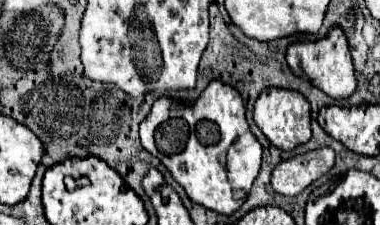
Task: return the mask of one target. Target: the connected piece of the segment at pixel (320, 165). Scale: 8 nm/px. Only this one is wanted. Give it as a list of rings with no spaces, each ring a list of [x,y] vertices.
[[[318,147],[314,151],[294,155],[282,161],[272,171],[272,187],[280,195],[298,195],[302,193],[312,181],[322,177],[334,167],[334,149],[332,147]]]

